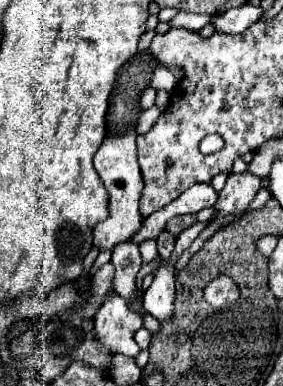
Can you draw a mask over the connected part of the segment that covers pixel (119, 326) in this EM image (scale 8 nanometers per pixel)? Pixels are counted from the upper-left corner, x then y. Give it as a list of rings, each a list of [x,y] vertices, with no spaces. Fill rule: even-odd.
[[[110,293],[98,313],[94,315],[94,335],[96,341],[104,347],[108,355],[124,355],[136,357],[138,345],[134,341],[134,333],[142,327],[142,317],[128,307],[128,303]]]

